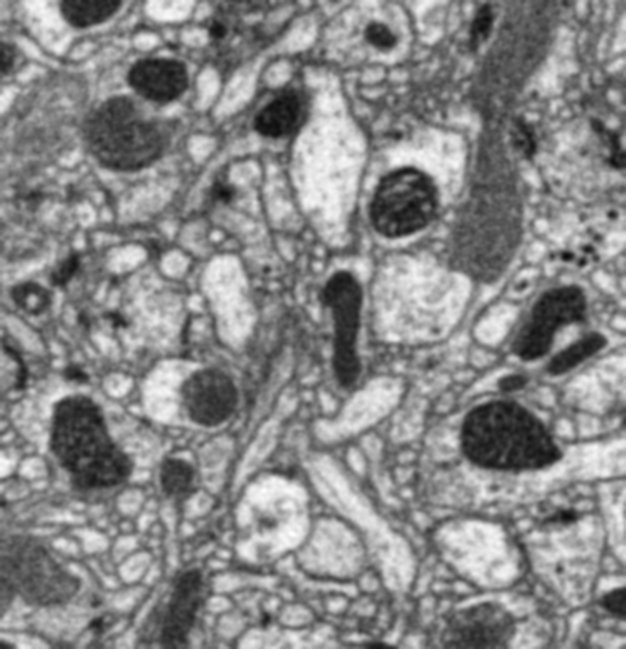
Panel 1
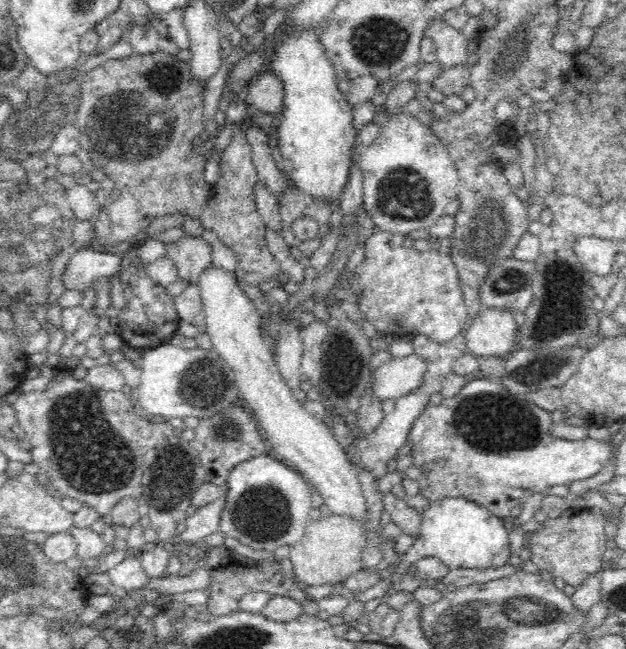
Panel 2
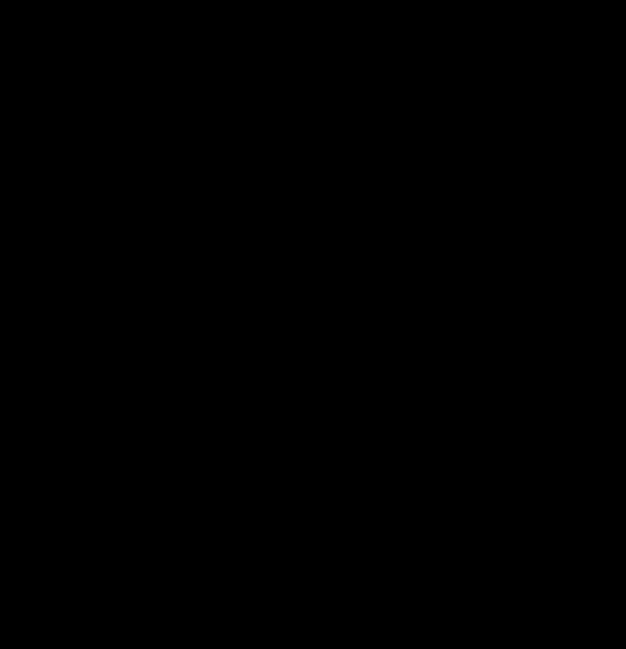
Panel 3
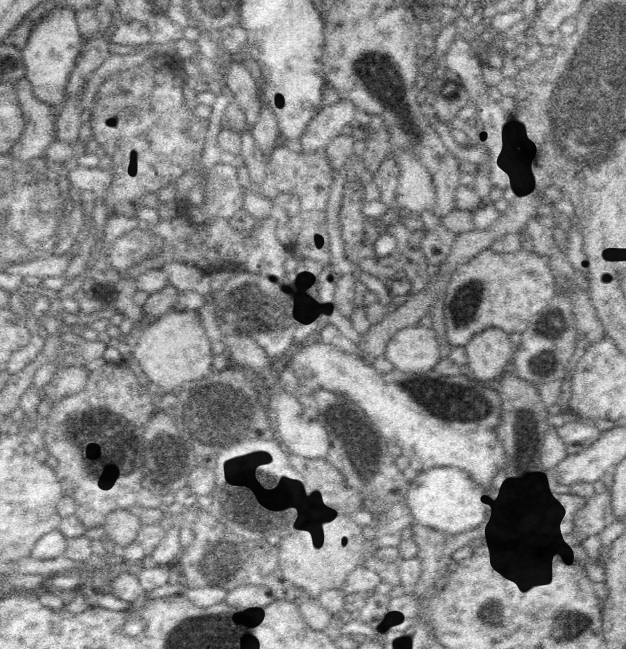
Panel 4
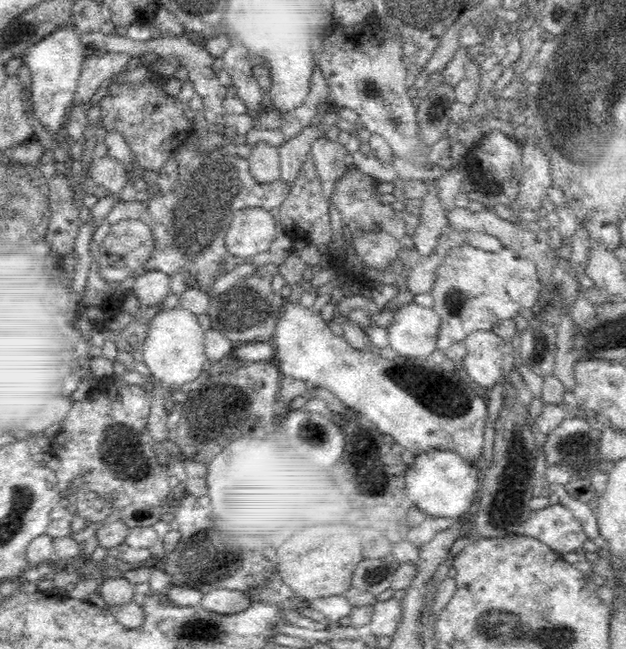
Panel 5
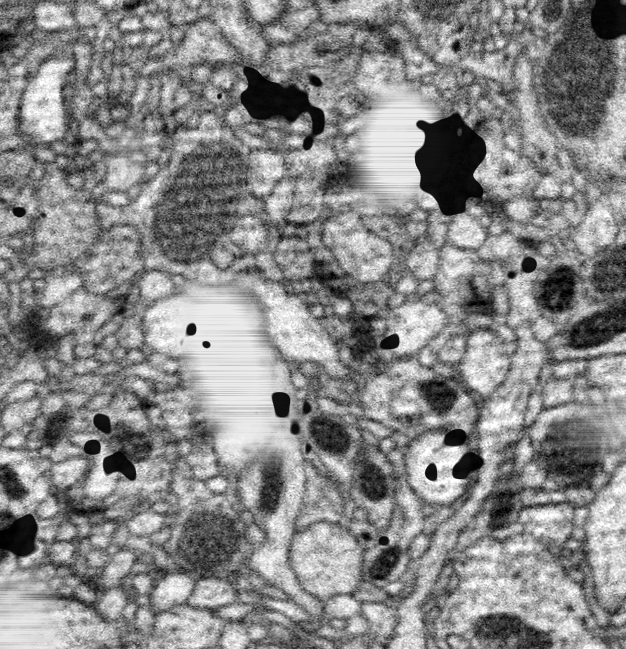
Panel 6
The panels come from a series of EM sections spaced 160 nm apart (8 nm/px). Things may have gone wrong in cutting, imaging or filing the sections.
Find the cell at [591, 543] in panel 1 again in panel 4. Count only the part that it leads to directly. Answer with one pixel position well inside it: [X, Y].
[596, 515]

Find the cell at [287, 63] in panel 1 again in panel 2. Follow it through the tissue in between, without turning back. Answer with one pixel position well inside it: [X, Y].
[266, 93]

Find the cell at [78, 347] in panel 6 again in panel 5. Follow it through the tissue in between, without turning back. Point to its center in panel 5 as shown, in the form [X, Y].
[191, 227]

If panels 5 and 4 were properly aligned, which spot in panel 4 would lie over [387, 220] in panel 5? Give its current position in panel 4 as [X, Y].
[392, 229]

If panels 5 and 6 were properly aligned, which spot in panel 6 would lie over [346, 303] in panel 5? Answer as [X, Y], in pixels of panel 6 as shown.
[343, 311]

